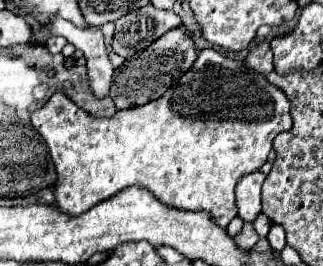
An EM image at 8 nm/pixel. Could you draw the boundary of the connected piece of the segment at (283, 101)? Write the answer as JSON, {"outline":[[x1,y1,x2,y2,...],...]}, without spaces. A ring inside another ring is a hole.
{"outline":[[203,48,203,50,199,50,197,60,195,60,193,64,195,64,195,66,191,66,191,70,187,70,187,72,177,80,177,84,175,84,171,90,167,90,165,96,161,96,161,98,157,98,157,100,153,100,153,102,147,102,147,104,143,104,141,108,117,110,115,116,111,116,111,118,91,118,87,112,79,110,79,106,77,106,73,100,69,100,63,92,55,92,43,108,39,108,39,110,33,112,31,124,35,126,35,130,37,130,37,132,43,136,43,140,47,142,49,154,51,154,53,164,55,164,55,168,57,168,55,198,57,198,57,206,59,206,63,212,67,212,67,214,71,214,71,216,79,216,79,214,87,212,91,206,95,206,95,204,99,204,99,202,111,198,113,194,121,192,123,188,137,184,137,186,149,188,149,190,155,194,155,198,159,198,161,202,165,202,165,204,169,204,169,206,177,206,177,208,183,208,183,210,207,210,207,212,211,214,213,222,217,222,217,226,227,228,227,224,237,216,235,186,237,186,239,178,243,178,243,174,249,174,249,172,259,170,259,168,267,162,267,158,269,158,269,154,271,154,275,136,281,134,281,132,291,130,291,126,293,126,291,114,289,114,289,106,291,106,291,104,289,104,287,96,285,96,277,86,273,86,273,84,267,86,267,78,265,78,263,74,257,74,257,70,253,70,253,74,251,74,251,70,245,66,245,62,233,60,233,58,221,54,221,52,215,50,215,48]]}

